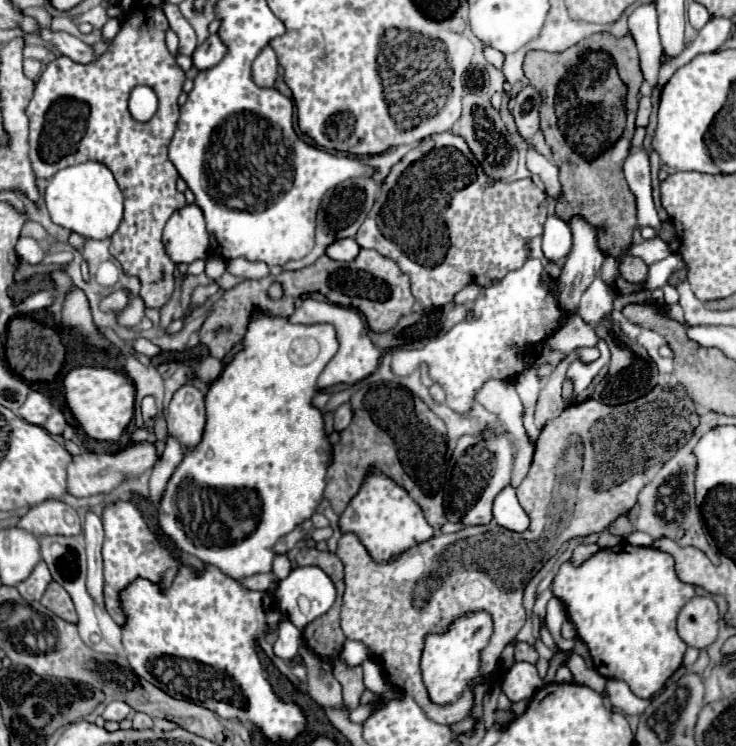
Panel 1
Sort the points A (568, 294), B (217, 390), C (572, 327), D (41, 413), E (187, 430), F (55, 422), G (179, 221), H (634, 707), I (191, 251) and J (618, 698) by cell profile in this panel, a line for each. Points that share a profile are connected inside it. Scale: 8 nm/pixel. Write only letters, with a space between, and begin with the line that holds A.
A
B
C
D
E
F
G I
H J

